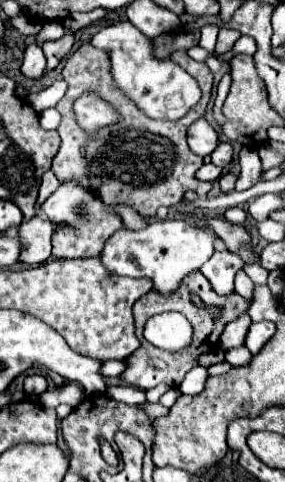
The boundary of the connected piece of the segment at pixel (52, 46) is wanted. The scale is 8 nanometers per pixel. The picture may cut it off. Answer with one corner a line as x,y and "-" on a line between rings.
65,31
63,39
57,39
57,41
47,41
43,43
43,53
47,57
47,69
55,69
59,65
59,61
71,51
73,47
73,35
69,31

